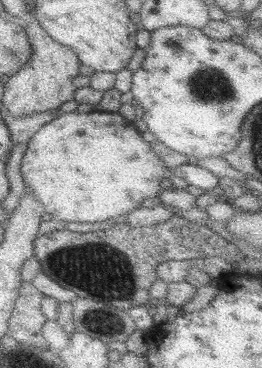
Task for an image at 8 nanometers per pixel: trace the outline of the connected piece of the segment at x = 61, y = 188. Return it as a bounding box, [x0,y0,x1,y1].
[19,109,172,223]

